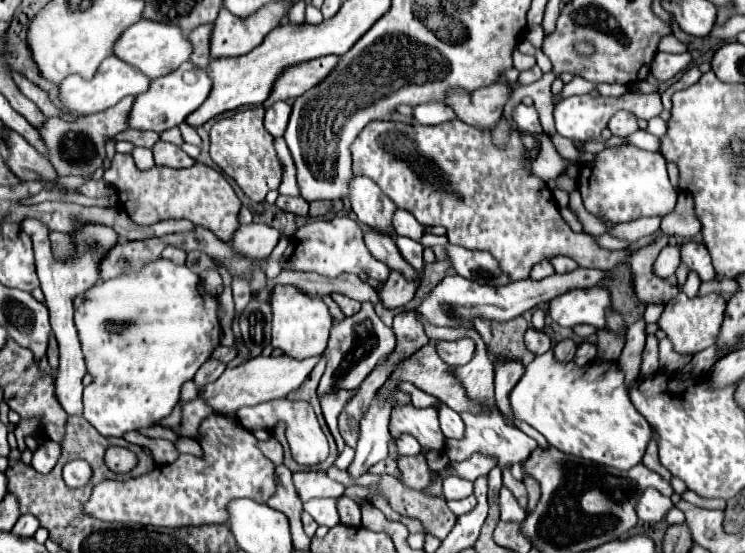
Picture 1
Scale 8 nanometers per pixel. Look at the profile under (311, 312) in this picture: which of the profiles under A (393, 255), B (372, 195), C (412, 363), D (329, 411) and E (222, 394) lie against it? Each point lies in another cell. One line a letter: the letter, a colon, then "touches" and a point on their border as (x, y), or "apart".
A: apart
B: apart
C: apart
D: apart
E: touches (301, 359)

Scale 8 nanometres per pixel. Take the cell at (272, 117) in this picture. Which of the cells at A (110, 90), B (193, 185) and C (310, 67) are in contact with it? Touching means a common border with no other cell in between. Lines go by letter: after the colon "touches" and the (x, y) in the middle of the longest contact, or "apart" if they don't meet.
A: apart
B: apart
C: touches (278, 100)

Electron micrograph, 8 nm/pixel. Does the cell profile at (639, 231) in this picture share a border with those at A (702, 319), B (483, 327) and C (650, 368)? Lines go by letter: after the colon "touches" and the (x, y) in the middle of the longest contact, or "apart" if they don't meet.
A: apart
B: apart
C: apart

